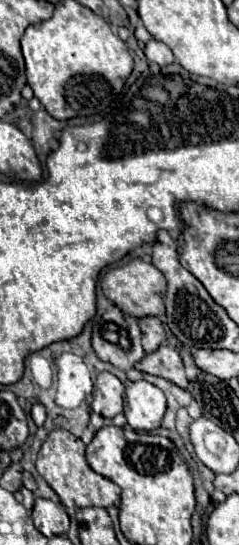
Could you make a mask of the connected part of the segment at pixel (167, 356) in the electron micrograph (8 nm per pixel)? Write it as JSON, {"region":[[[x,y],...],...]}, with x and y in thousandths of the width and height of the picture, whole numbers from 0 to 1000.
{"region":[[[669,633],[653,644],[611,648],[561,673],[603,684],[695,692],[695,695],[728,699],[736,706],[762,706],[762,714],[778,714],[778,706],[787,706],[787,695],[770,688],[762,655],[745,651],[736,640],[720,640],[703,633]]]}

